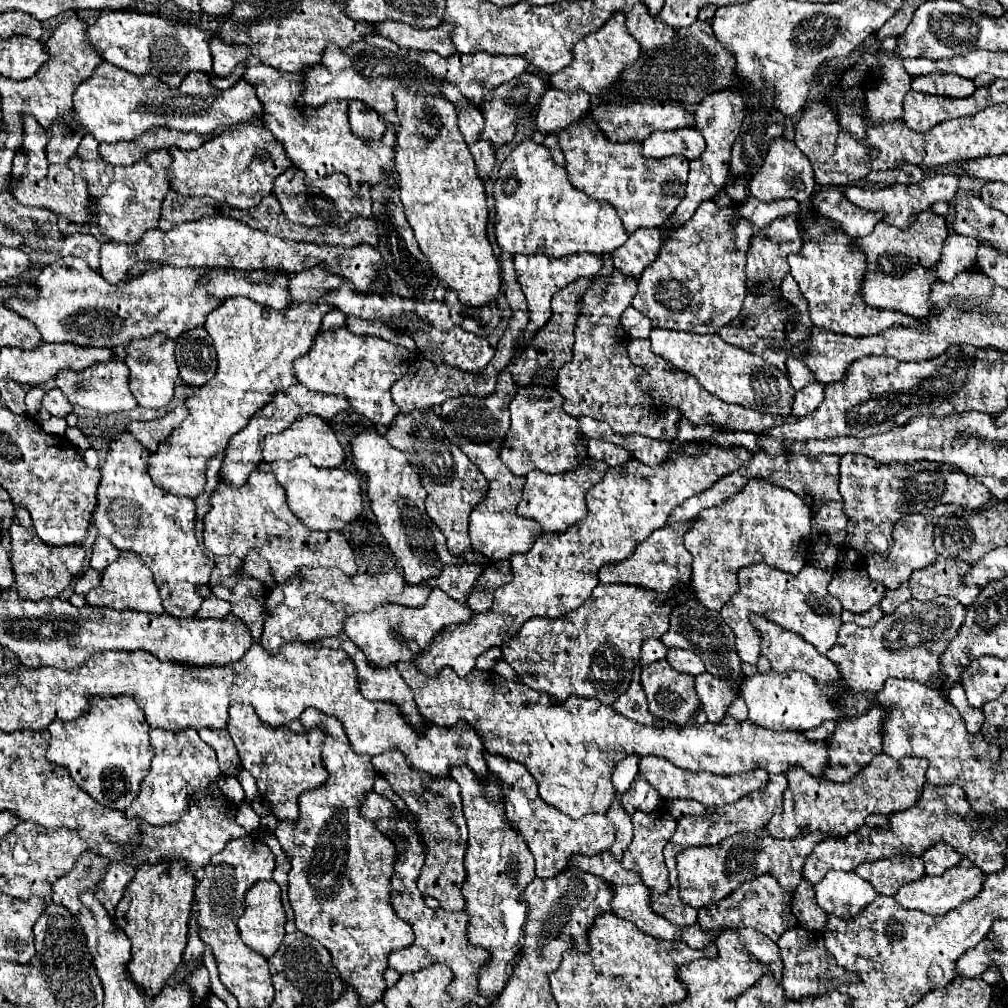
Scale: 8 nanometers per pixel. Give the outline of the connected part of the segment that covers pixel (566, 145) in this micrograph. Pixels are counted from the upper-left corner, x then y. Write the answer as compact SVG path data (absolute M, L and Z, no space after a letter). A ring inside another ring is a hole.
M572 124L568 132L560 132L560 146L566 156L568 178L576 188L594 200L604 200L612 204L622 218L628 232L636 228L656 228L660 226L680 204L686 188L688 158L686 156L666 156L660 160L644 158L640 144L612 144L592 128L592 124Z

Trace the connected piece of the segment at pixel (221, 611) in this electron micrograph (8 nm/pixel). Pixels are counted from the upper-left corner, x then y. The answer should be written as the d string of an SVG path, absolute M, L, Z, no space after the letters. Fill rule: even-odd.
M210 596L208 600L204 600L200 614L196 614L198 618L224 618L232 612L232 604L228 600L220 600L216 596Z

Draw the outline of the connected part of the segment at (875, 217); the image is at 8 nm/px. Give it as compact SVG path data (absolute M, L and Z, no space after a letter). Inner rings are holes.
M836 186L820 190L812 198L812 204L820 214L836 220L840 224L840 228L844 228L844 232L852 238L868 236L872 232L872 228L882 220L882 216L876 212L864 212L864 210L856 208L852 202L846 200L844 190L836 188Z

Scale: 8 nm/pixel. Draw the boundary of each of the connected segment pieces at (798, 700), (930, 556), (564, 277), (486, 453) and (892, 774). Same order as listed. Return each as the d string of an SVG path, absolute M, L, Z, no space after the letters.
M804 672L754 674L742 684L742 698L748 704L748 720L772 730L804 732L816 728L824 720L836 720L840 716L840 712L830 706L824 692L820 692L814 680Z
M916 512L916 514L904 514L892 530L894 546L888 556L868 556L866 558L866 570L868 576L876 582L882 582L886 588L898 588L902 582L910 578L910 574L918 568L924 568L932 564L938 558L938 552L934 550L934 524L940 516L930 512Z
M530 254L530 256L514 256L514 266L518 274L518 282L522 284L522 292L528 302L530 310L530 324L524 330L524 340L528 336L534 336L534 332L548 322L550 318L550 298L554 292L564 288L566 284L578 280L578 278L592 278L598 276L602 270L604 258L602 254L572 254L572 256L562 256L562 258L552 258L552 256L540 256L540 254Z
M500 372L496 390L490 396L456 396L442 404L442 426L446 436L470 458L474 466L480 468L484 478L488 480L488 492L484 500L470 512L470 540L472 548L484 554L490 562L508 560L514 554L524 554L532 548L536 538L542 534L542 528L536 520L522 518L516 514L516 506L522 498L524 476L512 474L504 462L500 460L500 450L504 446L504 436L510 428L508 404L516 396L516 386L508 372Z
M876 754L876 758L848 782L816 778L800 766L792 766L784 774L788 780L788 788L784 792L784 812L780 816L772 816L766 826L768 832L776 838L796 838L812 830L824 830L830 836L846 836L848 832L858 830L864 824L864 818L872 812L894 814L914 806L926 782L926 760L894 760L886 754Z

